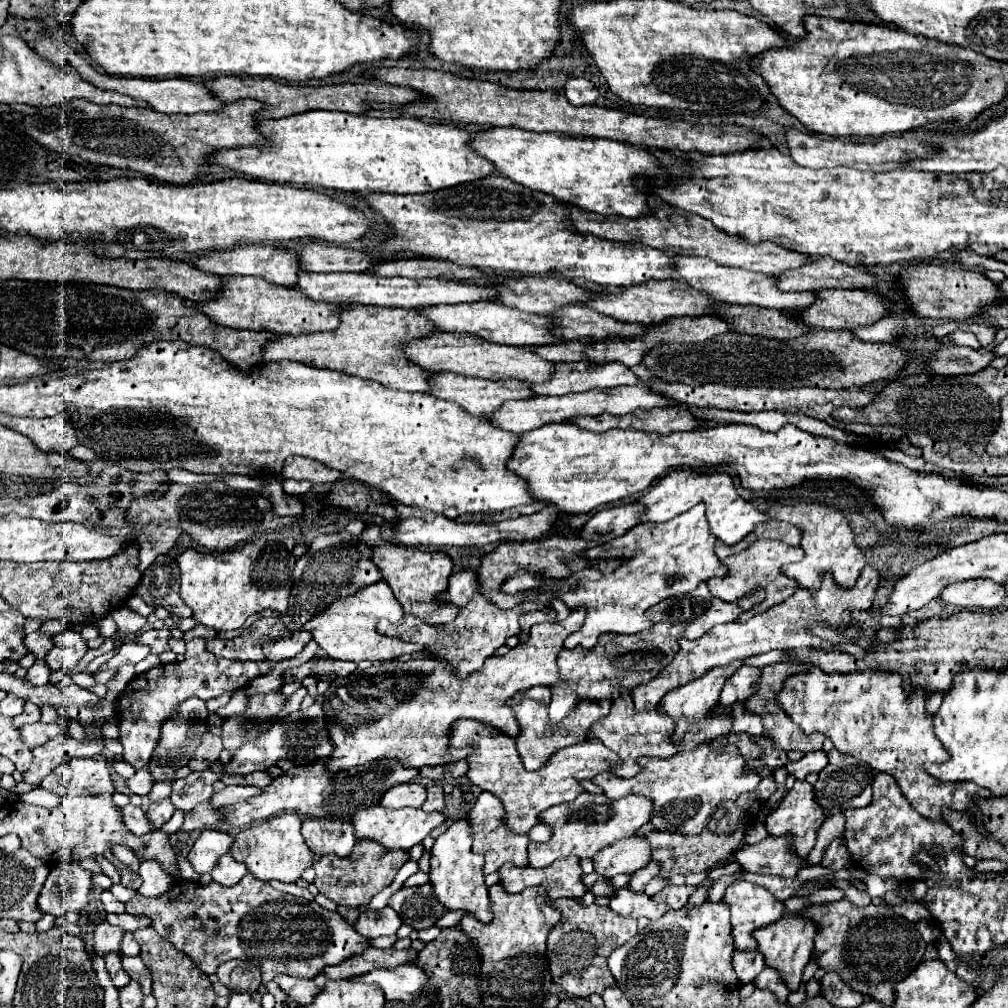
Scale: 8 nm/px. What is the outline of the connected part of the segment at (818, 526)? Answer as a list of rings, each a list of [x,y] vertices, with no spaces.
[[[800,501],[794,505],[776,503],[774,507],[768,509],[768,515],[772,519],[788,521],[788,523],[796,525],[798,529],[802,529],[802,533],[804,533],[800,547],[806,551],[806,557],[800,563],[784,565],[784,569],[782,569],[784,575],[794,577],[800,583],[800,587],[804,587],[804,589],[818,589],[822,575],[826,571],[832,571],[834,579],[842,587],[852,587],[856,583],[856,579],[860,577],[860,573],[866,565],[866,557],[864,557],[864,551],[854,543],[854,531],[850,527],[850,521],[846,519],[844,511],[838,505],[810,503],[810,501]]]

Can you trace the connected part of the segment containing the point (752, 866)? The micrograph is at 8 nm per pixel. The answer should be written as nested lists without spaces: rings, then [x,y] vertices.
[[[766,837],[756,845],[746,845],[736,853],[736,861],[750,873],[796,877],[808,865],[808,857],[800,857],[792,847],[792,837]]]

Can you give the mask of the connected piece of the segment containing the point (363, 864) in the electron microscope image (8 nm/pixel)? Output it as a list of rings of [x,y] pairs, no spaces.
[[[358,839],[356,847],[348,857],[336,857],[336,855],[324,855],[314,863],[316,879],[314,885],[322,895],[336,901],[338,905],[350,905],[350,907],[362,907],[366,905],[376,893],[386,889],[398,869],[410,859],[408,851],[404,849],[384,849],[380,843],[372,839]]]

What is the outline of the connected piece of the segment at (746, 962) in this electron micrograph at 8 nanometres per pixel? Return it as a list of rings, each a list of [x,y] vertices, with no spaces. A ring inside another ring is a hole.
[[[758,949],[752,951],[734,951],[732,965],[742,983],[754,981],[754,977],[764,969],[764,955]]]

